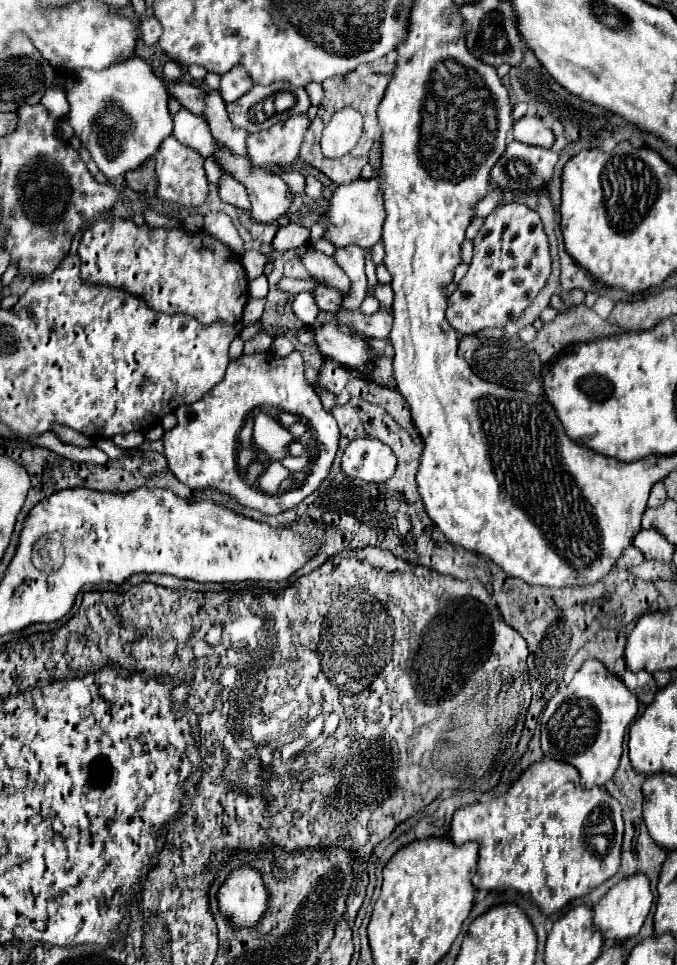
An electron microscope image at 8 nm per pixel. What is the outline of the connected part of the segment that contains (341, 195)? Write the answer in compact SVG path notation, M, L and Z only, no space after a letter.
M358 179L348 185L338 185L330 197L326 197L324 219L328 223L324 237L332 241L336 247L358 245L362 249L370 249L382 237L382 225L386 219L384 209L384 195L380 189L380 181L372 179Z

